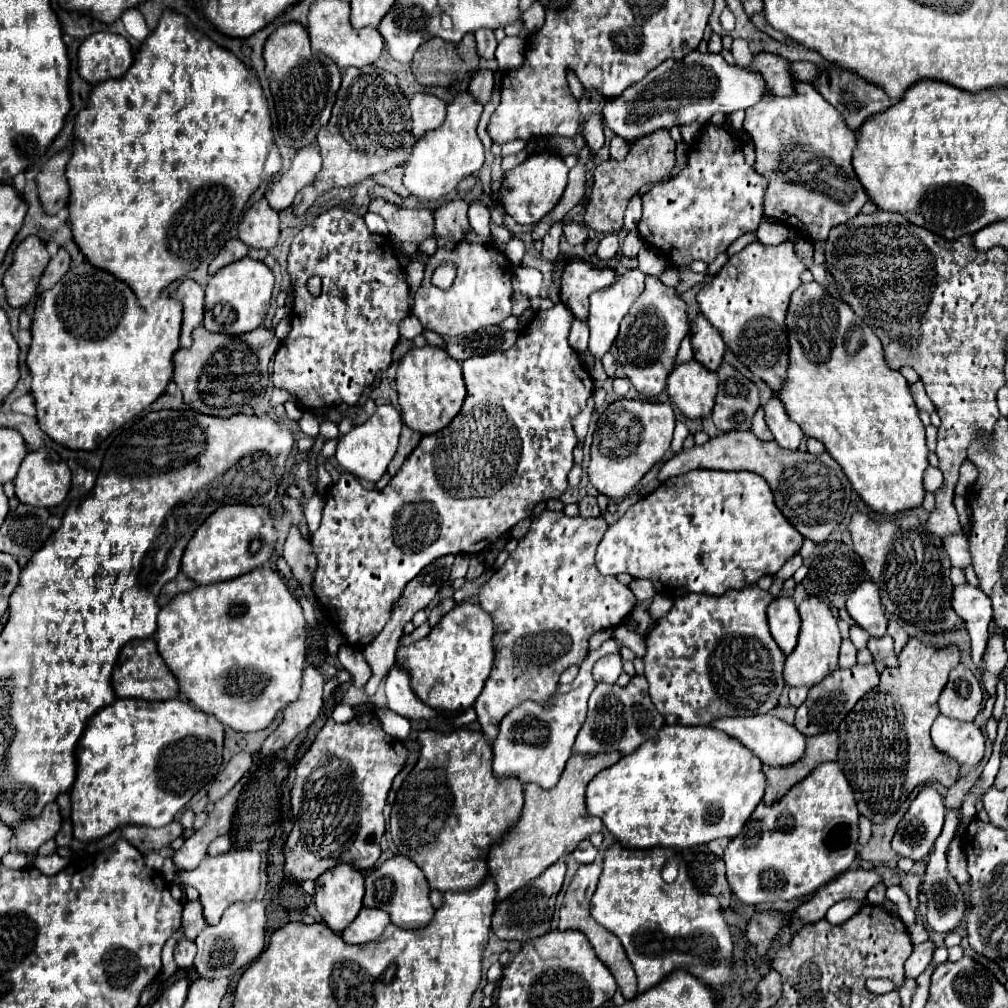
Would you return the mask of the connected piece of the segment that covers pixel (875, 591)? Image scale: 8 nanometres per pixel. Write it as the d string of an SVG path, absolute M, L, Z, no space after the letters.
M863 581L847 599L847 613L871 637L881 637L887 631L887 617L881 607L879 587L873 581Z

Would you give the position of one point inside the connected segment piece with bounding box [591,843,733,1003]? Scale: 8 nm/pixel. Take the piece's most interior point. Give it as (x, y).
(663, 926)

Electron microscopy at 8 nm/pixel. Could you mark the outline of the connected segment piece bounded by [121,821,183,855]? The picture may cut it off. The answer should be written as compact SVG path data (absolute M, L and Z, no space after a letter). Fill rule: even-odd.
M173 821L165 827L153 829L153 827L139 827L139 825L127 825L123 827L121 835L131 843L137 845L137 849L145 855L153 849L167 847L173 839L177 839L183 833L183 827L179 821Z

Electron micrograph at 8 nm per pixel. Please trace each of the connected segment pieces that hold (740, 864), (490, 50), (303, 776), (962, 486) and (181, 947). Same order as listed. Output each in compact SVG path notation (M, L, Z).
M835 761L821 763L817 769L813 769L813 773L809 773L809 777L791 787L775 803L765 805L761 801L745 823L745 829L729 841L723 857L729 885L733 893L747 905L759 905L773 899L793 901L809 895L851 867L857 857L857 833L859 811L847 777Z
M477 29L475 31L475 39L477 39L479 55L485 57L485 59L493 59L495 57L495 47L497 47L493 31L491 29Z
M361 713L347 723L327 719L295 767L293 829L285 841L285 877L303 883L339 863L351 863L361 871L373 867L381 855L379 841L385 833L385 799L405 757L407 749L381 729L375 713Z
M965 461L963 467L961 467L961 477L959 477L959 483L957 483L957 487L955 487L955 493L957 493L957 495L967 495L969 487L971 487L971 483L973 483L975 479L977 479L977 469L975 469L969 461Z
M181 937L175 945L175 951L173 951L173 957L175 957L175 963L181 967L181 969L189 969L193 967L193 959L195 959L195 953L197 953L197 947L193 941Z

